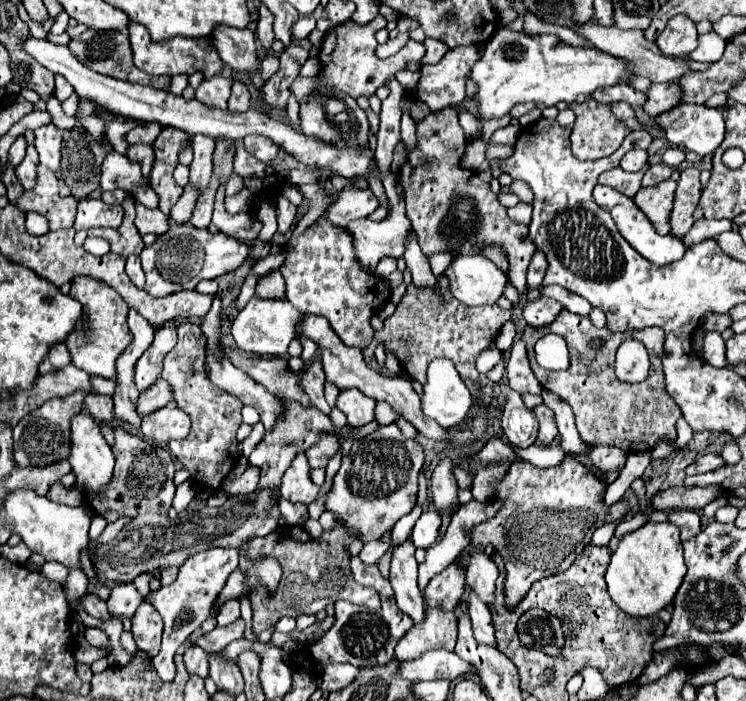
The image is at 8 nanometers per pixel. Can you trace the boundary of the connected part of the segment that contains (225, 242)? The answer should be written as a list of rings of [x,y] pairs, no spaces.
[[[173,224],[163,236],[141,252],[141,264],[147,276],[145,292],[151,296],[167,296],[181,290],[193,290],[201,280],[219,278],[239,268],[251,254],[251,248],[227,234],[211,234],[205,228],[187,224]]]

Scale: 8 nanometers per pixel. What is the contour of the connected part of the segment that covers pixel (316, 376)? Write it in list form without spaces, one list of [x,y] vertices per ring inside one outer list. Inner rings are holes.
[[[315,360],[309,366],[309,370],[303,372],[303,376],[301,376],[301,388],[307,392],[313,408],[317,408],[323,414],[329,414],[331,406],[325,402],[323,384],[325,384],[325,372],[321,368],[321,360]]]

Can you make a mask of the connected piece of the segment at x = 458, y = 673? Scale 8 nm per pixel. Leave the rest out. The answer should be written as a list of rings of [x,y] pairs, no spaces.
[[[429,650],[417,660],[403,662],[399,668],[399,676],[407,680],[415,680],[415,682],[441,680],[441,678],[457,680],[473,672],[475,668],[471,668],[471,664],[461,660],[455,652],[447,652],[447,650]]]

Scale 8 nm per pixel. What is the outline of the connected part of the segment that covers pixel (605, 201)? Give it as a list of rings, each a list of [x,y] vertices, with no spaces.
[[[601,184],[595,186],[593,196],[595,196],[595,202],[597,202],[603,210],[607,210],[607,212],[613,216],[613,220],[615,220],[619,232],[625,236],[625,240],[627,240],[643,258],[647,258],[649,262],[655,262],[655,264],[671,264],[671,262],[679,260],[679,258],[685,254],[685,244],[683,244],[679,238],[675,238],[675,236],[661,236],[661,234],[657,234],[655,228],[653,228],[653,224],[647,220],[647,216],[645,216],[645,214],[637,208],[637,204],[635,204],[633,200],[629,200],[627,196],[621,196],[617,190],[611,190],[609,186],[601,186]]]

